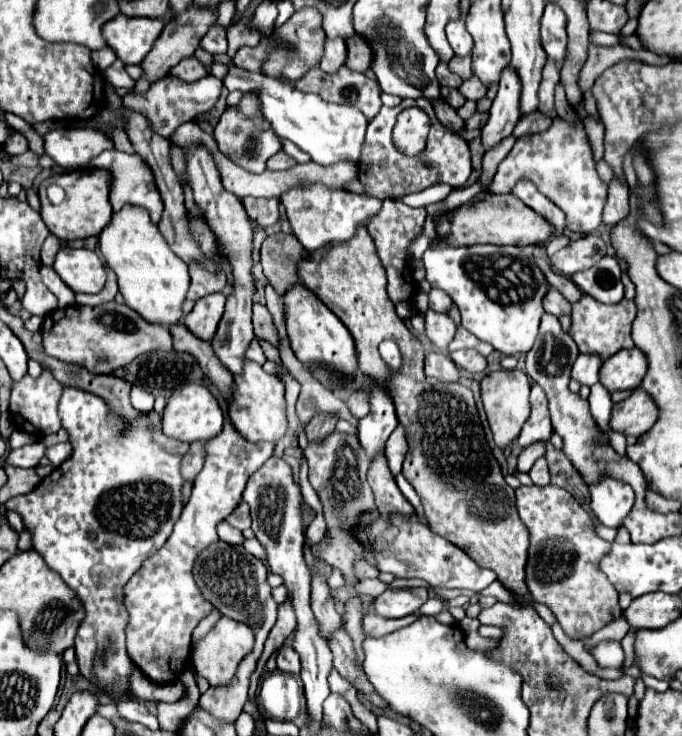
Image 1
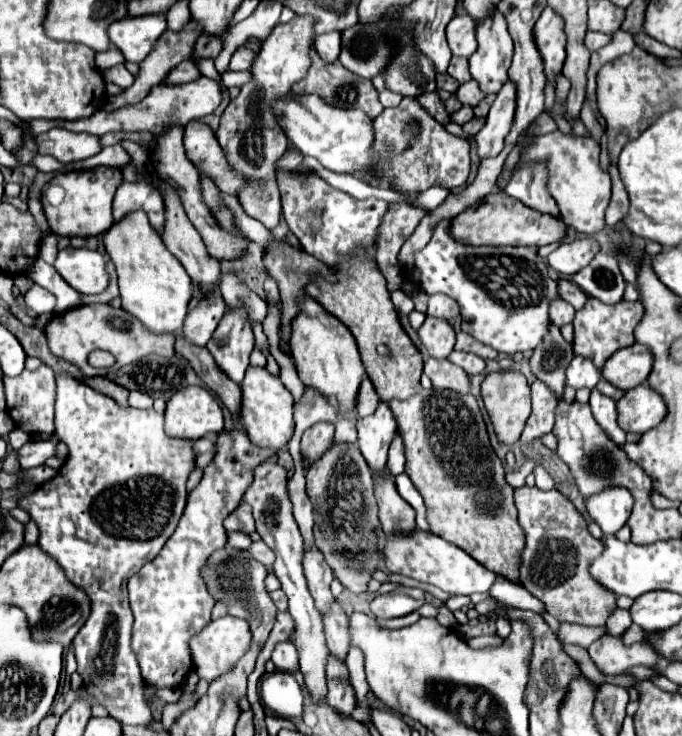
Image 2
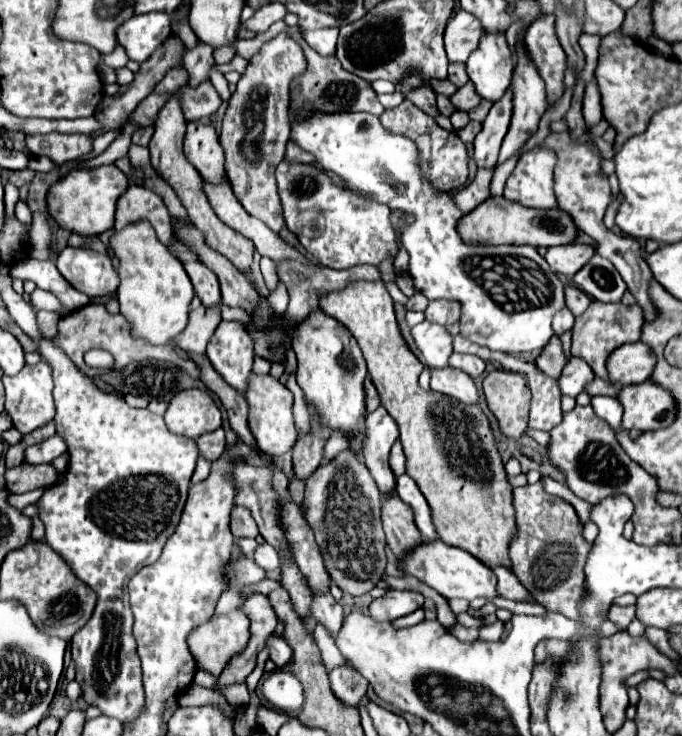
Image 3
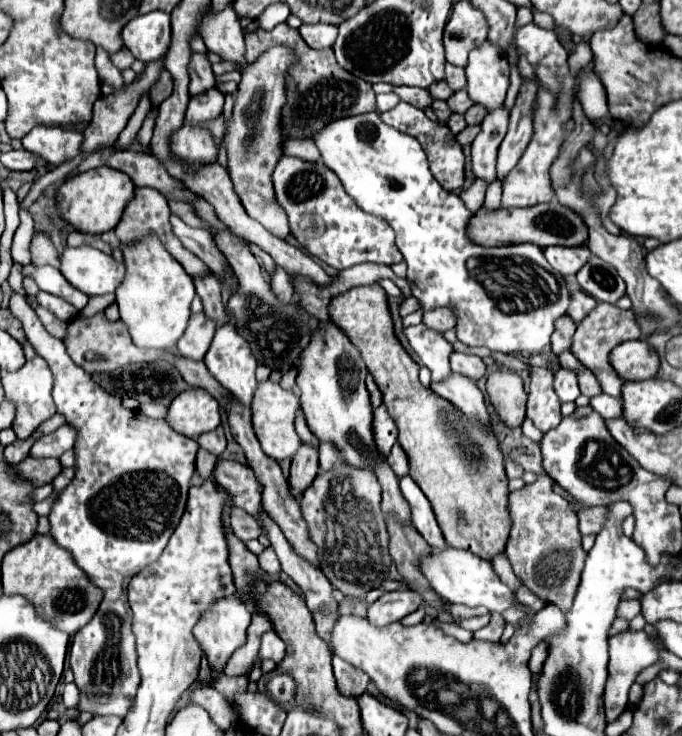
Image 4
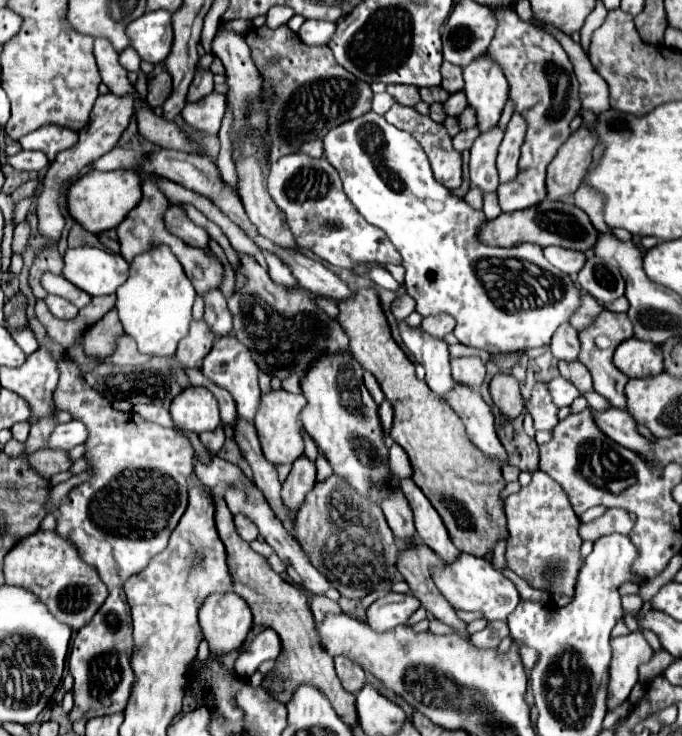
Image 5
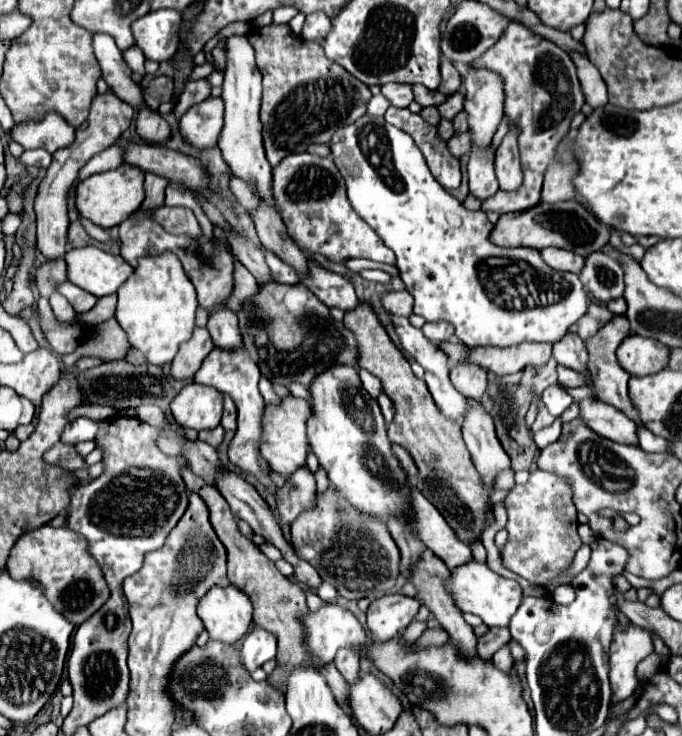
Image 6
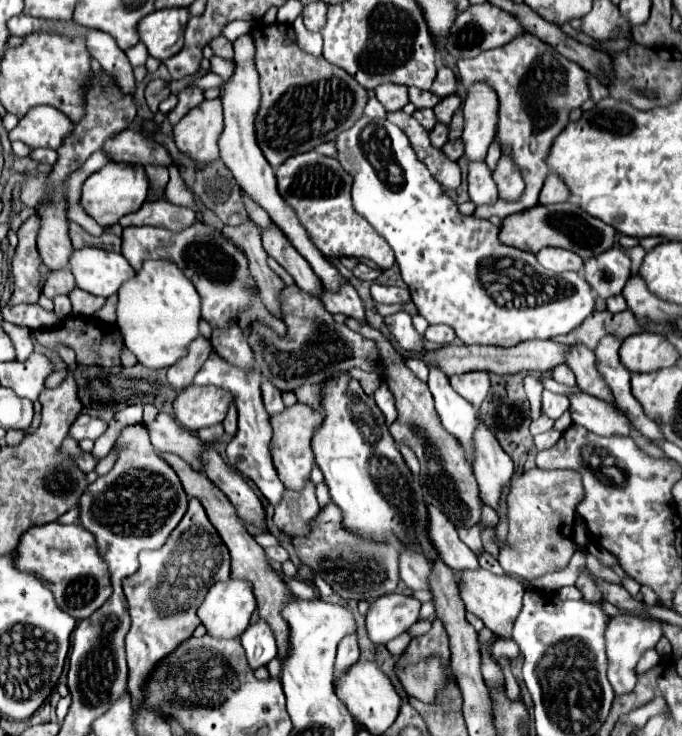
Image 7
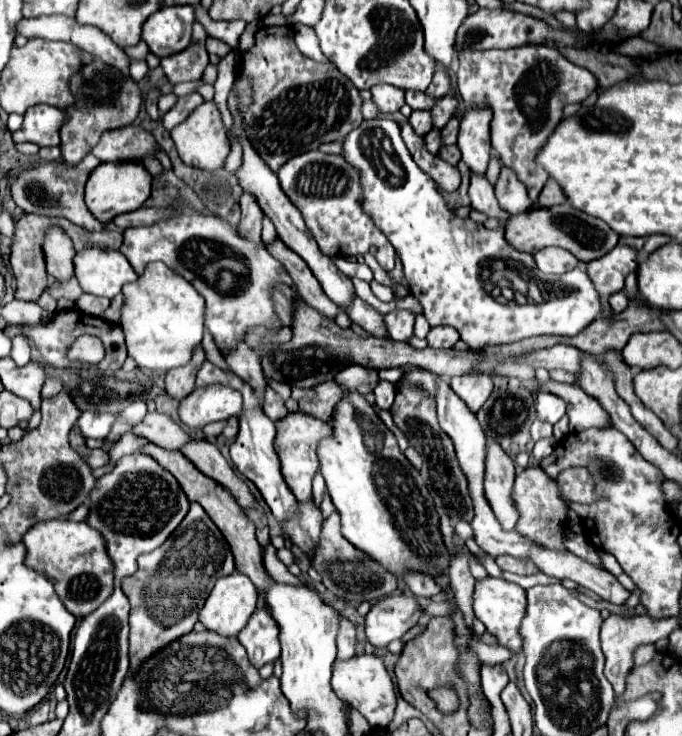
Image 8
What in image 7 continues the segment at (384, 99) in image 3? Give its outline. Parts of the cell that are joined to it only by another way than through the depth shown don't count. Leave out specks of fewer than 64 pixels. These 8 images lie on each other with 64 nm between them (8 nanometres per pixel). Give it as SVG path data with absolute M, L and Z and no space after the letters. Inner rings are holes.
M370 98L368 104L366 104L364 114L366 114L366 116L372 116L372 118L384 118L384 116L386 116L386 110L384 110L384 106L380 104L378 98Z

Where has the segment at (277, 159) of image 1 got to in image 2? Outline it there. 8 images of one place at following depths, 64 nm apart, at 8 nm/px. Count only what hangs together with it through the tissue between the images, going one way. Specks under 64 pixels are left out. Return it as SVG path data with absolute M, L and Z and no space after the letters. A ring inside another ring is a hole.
M284 152L278 160L276 160L276 168L284 168L284 170L296 170L298 166L302 166L302 156L300 152Z

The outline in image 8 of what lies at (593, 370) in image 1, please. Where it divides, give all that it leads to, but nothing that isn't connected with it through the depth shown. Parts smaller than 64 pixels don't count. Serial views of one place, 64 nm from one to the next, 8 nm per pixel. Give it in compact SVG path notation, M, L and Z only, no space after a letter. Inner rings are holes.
M540 392L536 398L538 418L550 424L556 424L566 414L566 402L550 392Z

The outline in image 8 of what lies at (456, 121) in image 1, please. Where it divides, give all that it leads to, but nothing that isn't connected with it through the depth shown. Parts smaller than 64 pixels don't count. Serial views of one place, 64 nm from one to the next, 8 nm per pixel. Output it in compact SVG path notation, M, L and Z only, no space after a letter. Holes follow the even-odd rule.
M378 84L372 90L372 100L380 108L382 114L392 114L398 112L404 106L404 90L388 86L388 84Z

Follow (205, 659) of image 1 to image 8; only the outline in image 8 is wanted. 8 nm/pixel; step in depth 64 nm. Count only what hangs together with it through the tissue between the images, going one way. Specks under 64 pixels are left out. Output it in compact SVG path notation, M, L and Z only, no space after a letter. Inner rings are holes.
M240 572L218 580L206 604L198 612L198 620L212 632L232 638L246 626L256 610L258 592L254 584Z

